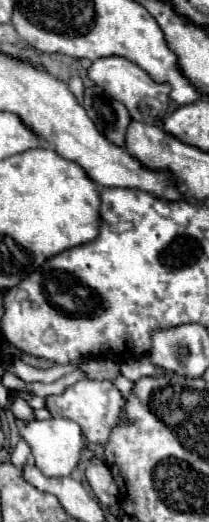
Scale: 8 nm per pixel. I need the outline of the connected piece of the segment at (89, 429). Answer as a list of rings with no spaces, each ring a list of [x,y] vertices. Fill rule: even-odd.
[[[84,378],[84,380],[76,382],[74,386],[70,386],[62,396],[50,396],[46,408],[54,416],[74,420],[82,428],[82,434],[86,436],[88,442],[106,446],[114,426],[118,424],[118,420],[122,420],[124,406],[126,406],[126,398],[118,392],[118,388],[112,382],[108,382],[108,380],[98,382],[98,380]]]

